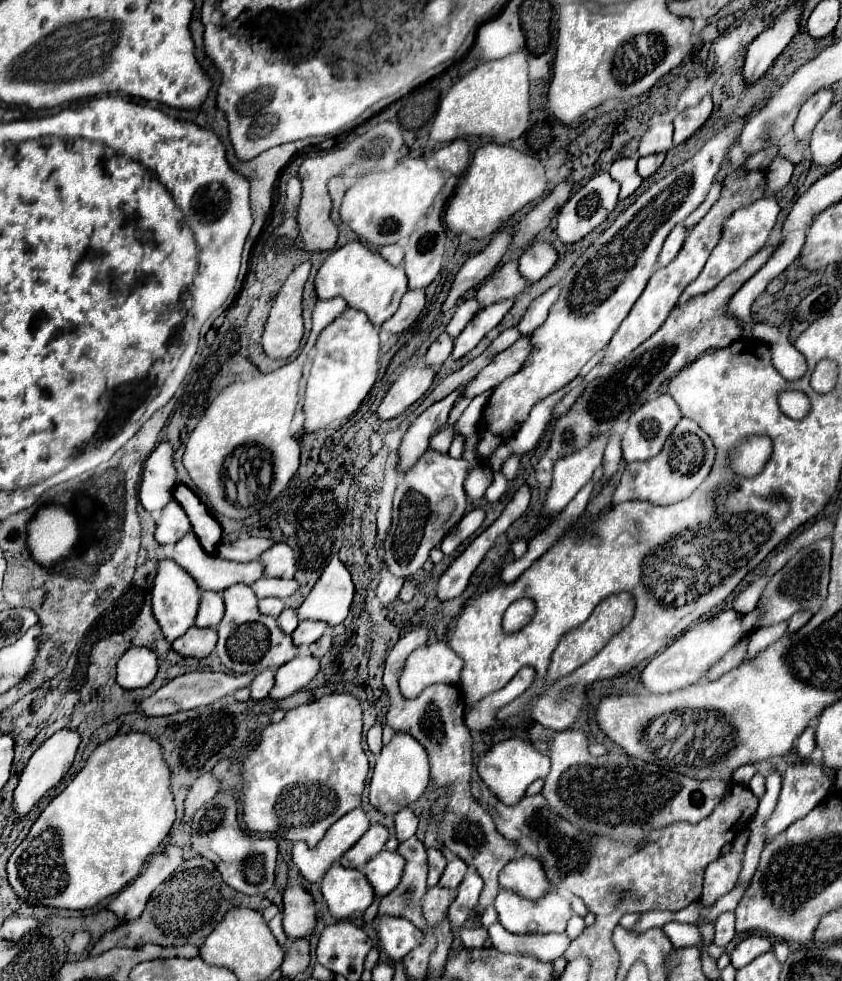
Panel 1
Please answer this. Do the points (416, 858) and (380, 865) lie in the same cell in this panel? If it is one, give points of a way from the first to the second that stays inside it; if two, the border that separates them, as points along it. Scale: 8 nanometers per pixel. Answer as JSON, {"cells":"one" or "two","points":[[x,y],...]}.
{"cells":"two","points":[[379,900],[383,896],[390,894],[402,882],[406,860],[397,851]]}

